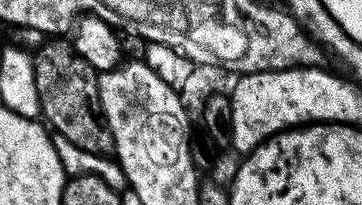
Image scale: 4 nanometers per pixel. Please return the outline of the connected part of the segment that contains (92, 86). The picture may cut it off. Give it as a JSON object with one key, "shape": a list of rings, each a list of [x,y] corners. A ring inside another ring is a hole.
{"shape":[[[49,39],[33,55],[34,79],[46,124],[58,135],[73,142],[78,148],[96,153],[114,150],[114,139],[106,127],[98,91],[98,72],[87,59],[74,51],[74,46],[65,39]]]}

